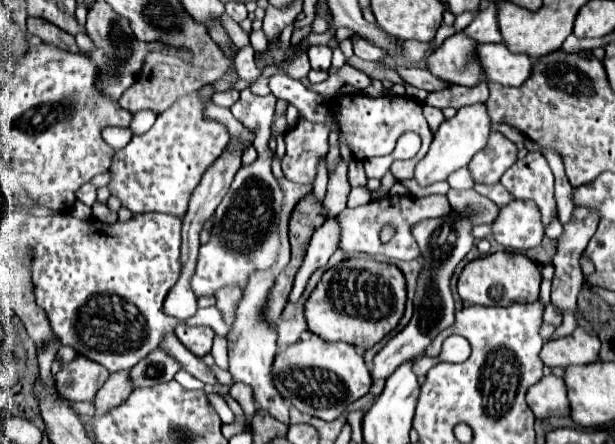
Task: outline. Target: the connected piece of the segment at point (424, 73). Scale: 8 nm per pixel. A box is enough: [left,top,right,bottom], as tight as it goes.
[383,56,449,92]

